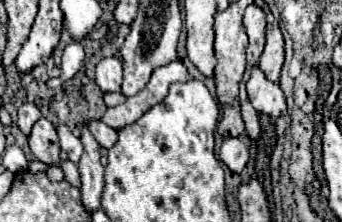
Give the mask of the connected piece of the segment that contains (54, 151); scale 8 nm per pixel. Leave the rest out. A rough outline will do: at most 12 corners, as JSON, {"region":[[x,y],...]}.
{"region":[[40,118],[30,136],[30,150],[40,162],[60,166],[56,128]]}

